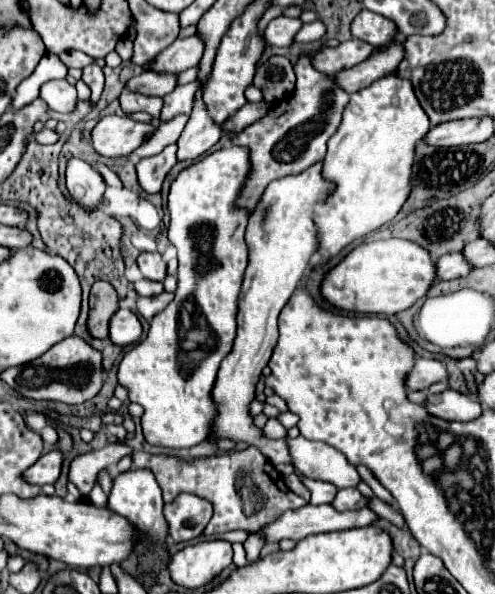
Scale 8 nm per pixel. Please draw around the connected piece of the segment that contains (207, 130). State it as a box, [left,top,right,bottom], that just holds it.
[178,89,222,161]

